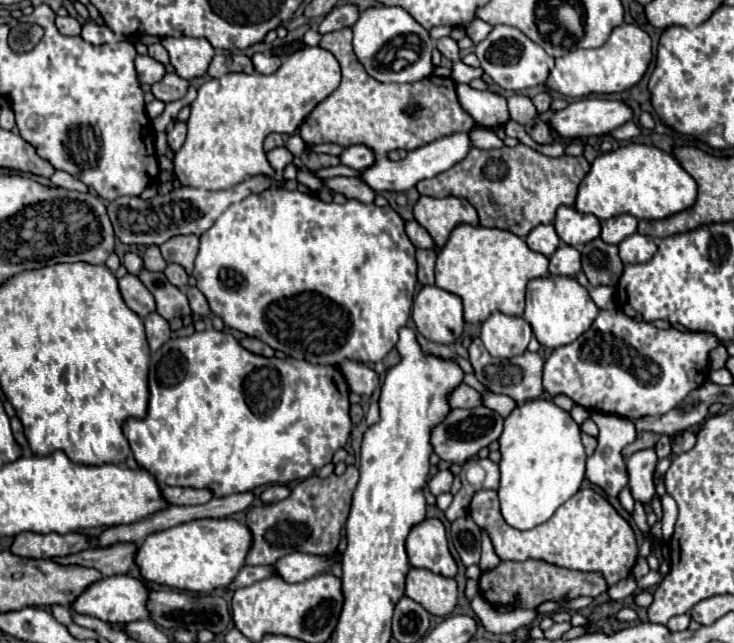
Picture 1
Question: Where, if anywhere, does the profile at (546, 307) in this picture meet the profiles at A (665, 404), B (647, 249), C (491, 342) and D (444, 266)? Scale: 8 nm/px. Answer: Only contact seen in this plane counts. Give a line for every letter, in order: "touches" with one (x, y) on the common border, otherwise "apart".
A: touches (578, 336)
B: apart
C: touches (529, 324)
D: touches (525, 291)

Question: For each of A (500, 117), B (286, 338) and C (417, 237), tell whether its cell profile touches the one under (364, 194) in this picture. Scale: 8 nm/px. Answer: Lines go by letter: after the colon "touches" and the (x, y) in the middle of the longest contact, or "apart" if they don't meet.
A: apart
B: touches (361, 201)
C: apart

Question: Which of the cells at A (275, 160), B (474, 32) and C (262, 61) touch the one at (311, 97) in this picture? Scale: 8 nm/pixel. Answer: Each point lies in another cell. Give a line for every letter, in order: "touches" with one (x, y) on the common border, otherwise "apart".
A: touches (271, 165)
B: apart
C: touches (272, 72)

